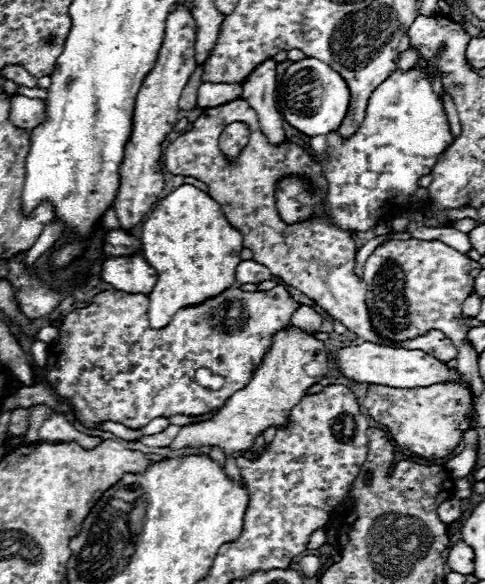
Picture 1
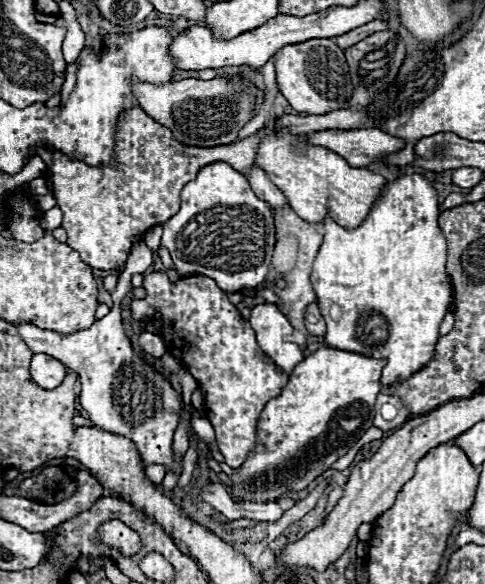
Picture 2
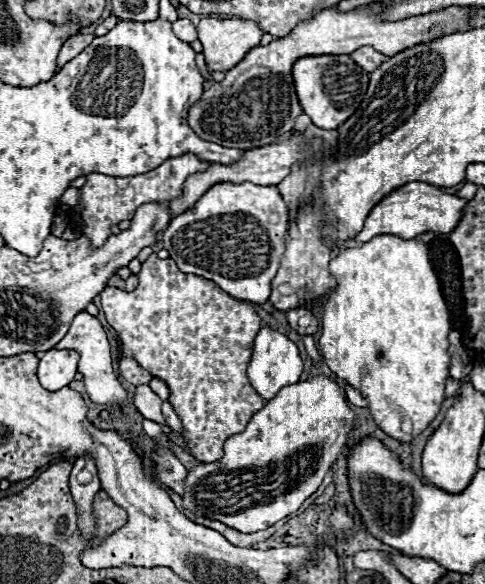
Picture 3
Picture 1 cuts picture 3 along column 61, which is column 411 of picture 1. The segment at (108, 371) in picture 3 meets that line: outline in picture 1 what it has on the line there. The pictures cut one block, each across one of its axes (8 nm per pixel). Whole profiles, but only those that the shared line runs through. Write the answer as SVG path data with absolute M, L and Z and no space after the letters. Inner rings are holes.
M430 330L428 334L424 336L418 336L414 340L406 340L406 342L400 342L396 346L402 346L402 348L408 348L408 350L422 350L422 352L428 352L432 356L436 356L438 360L442 362L450 362L454 356L456 356L456 346L454 342L442 334L440 330Z

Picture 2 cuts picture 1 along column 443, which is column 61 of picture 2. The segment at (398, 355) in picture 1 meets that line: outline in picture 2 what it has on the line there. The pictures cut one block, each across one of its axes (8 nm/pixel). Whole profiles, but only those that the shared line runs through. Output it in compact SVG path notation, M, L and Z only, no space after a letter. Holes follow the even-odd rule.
M34 354L32 358L32 366L30 366L30 374L32 374L32 380L44 388L44 390L52 390L56 388L64 376L66 376L66 366L52 358L52 356L46 356L46 354Z

